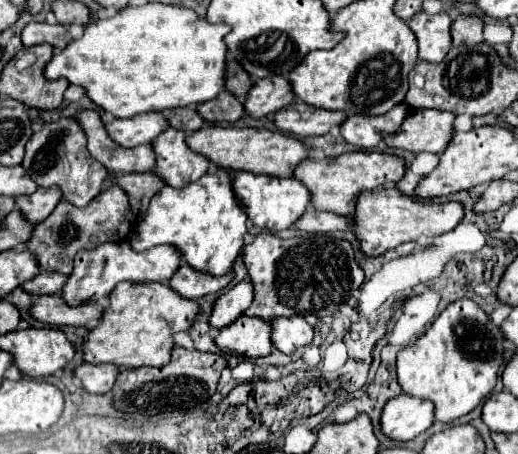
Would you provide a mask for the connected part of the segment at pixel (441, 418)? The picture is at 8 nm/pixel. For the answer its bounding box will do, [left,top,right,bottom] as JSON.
[398,299,502,423]

